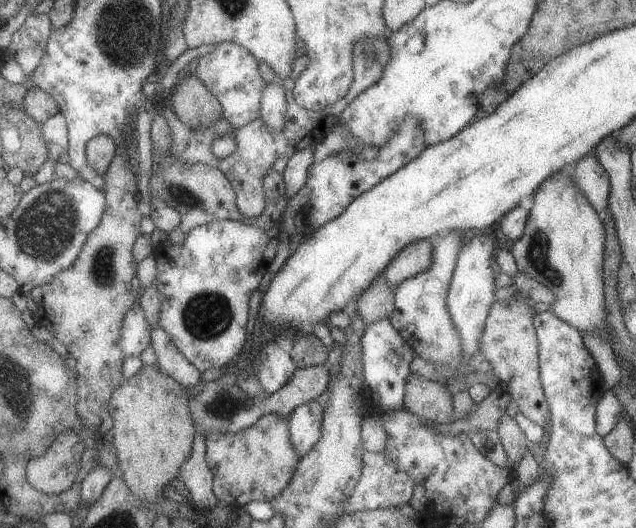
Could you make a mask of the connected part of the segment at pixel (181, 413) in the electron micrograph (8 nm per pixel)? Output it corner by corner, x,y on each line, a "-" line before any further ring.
156,365
143,366
126,382
118,385
107,402
113,425
108,440
114,445
117,472
132,496
154,504
163,501
163,486
177,477
180,467
191,457
195,428
187,409
188,390
162,374

